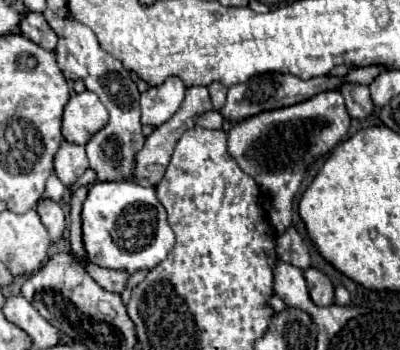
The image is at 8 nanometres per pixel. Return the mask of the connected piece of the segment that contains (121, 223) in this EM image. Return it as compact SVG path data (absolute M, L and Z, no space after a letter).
M132 180L94 182L82 208L82 242L88 260L102 268L134 274L160 264L174 246L174 232L154 188L138 186Z

